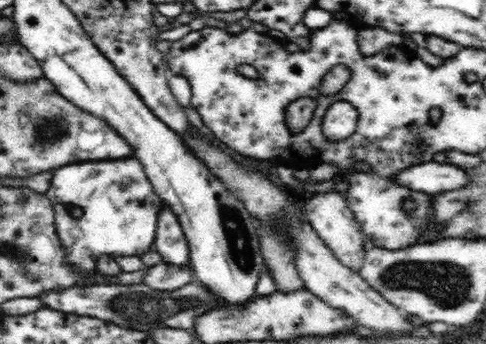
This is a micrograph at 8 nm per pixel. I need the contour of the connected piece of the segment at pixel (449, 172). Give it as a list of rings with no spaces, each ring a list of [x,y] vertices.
[[[432,160],[402,169],[393,176],[393,181],[398,186],[433,195],[465,187],[469,183],[469,176],[465,169],[452,163]]]

